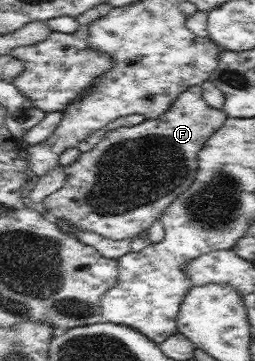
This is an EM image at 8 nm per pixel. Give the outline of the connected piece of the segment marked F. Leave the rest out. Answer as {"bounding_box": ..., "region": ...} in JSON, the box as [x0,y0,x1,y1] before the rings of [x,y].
{"bounding_box":[43,85,228,240],"region":[[[202,85],[190,87],[179,95],[165,114],[131,127],[111,130],[91,151],[80,152],[79,157],[64,169],[66,180],[63,187],[43,200],[43,213],[54,219],[57,227],[65,231],[65,235],[77,235],[77,231],[93,231],[111,240],[124,240],[149,230],[173,200],[191,187],[201,148],[228,118],[224,109],[211,107],[206,102],[202,91]]]}

